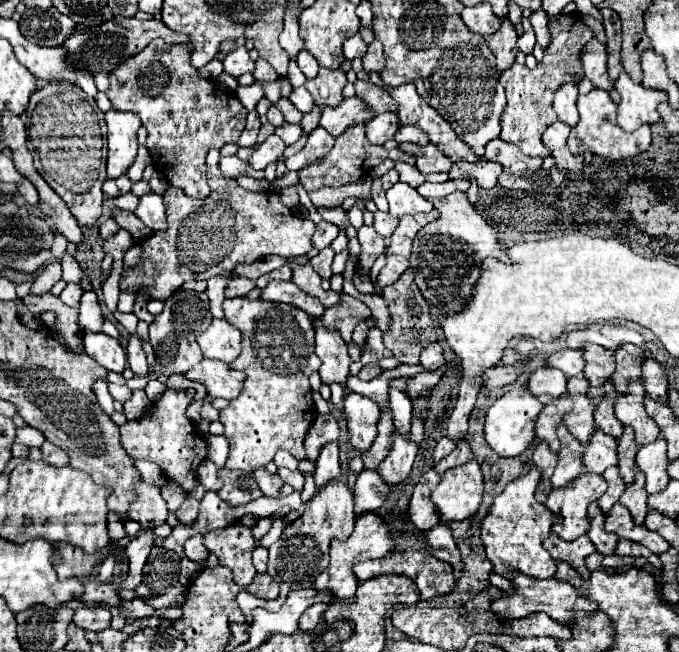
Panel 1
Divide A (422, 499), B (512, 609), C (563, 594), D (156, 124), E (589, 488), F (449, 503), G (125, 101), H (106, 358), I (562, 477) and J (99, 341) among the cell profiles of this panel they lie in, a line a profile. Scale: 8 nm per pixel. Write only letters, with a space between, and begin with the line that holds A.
A
B C
D G
E
F
H J
I

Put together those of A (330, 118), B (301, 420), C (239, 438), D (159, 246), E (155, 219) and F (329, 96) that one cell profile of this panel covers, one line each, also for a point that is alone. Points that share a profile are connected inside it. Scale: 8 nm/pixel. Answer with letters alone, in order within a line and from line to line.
A
B C
D
E
F

